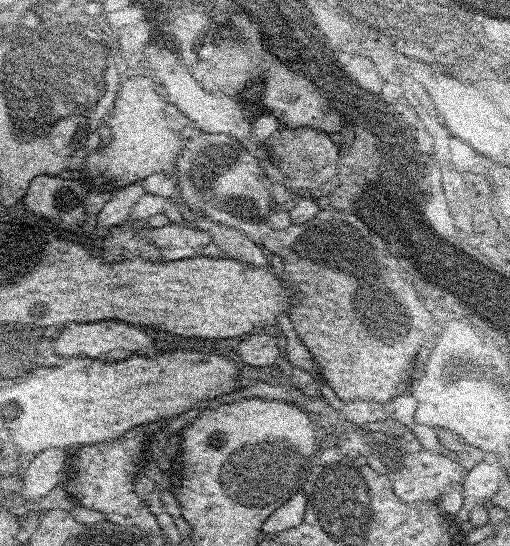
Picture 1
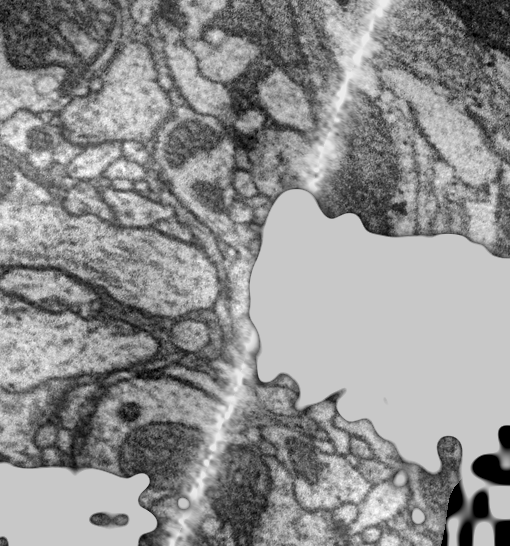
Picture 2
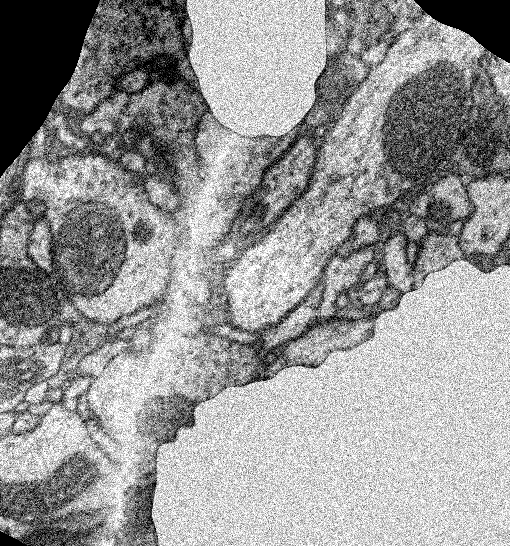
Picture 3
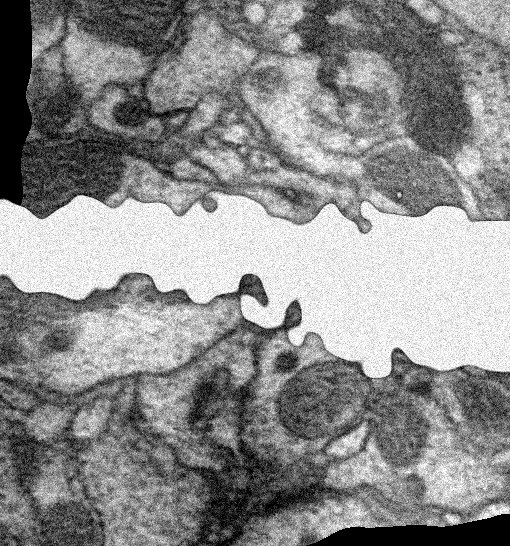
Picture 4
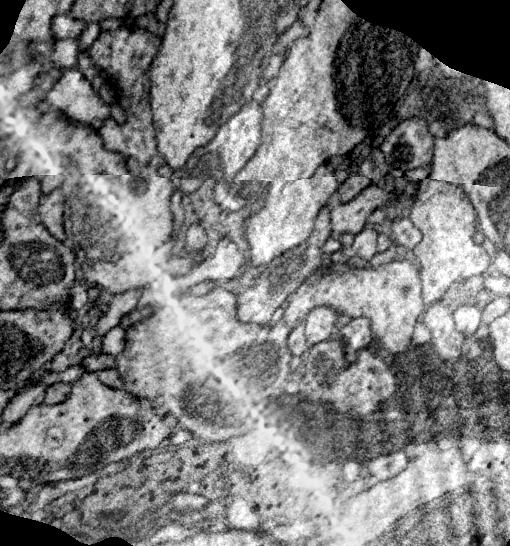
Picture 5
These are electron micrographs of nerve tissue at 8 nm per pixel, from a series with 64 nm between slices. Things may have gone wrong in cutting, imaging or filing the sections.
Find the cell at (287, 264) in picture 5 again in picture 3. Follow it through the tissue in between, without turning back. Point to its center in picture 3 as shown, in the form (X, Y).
(296, 321)

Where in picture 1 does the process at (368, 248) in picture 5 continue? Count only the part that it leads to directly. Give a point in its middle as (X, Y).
(147, 207)

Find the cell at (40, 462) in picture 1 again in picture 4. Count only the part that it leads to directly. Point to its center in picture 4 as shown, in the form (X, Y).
(93, 419)

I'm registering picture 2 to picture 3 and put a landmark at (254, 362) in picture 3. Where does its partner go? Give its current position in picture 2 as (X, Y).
(240, 263)

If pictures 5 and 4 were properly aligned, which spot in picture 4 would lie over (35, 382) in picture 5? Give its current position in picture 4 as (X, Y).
(505, 379)

